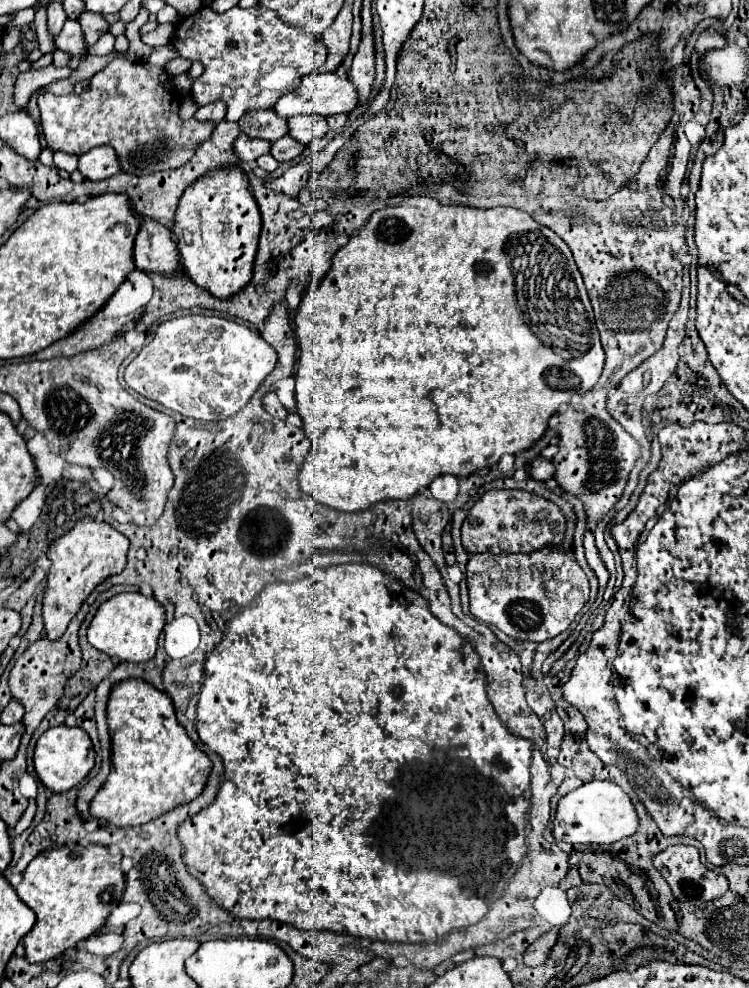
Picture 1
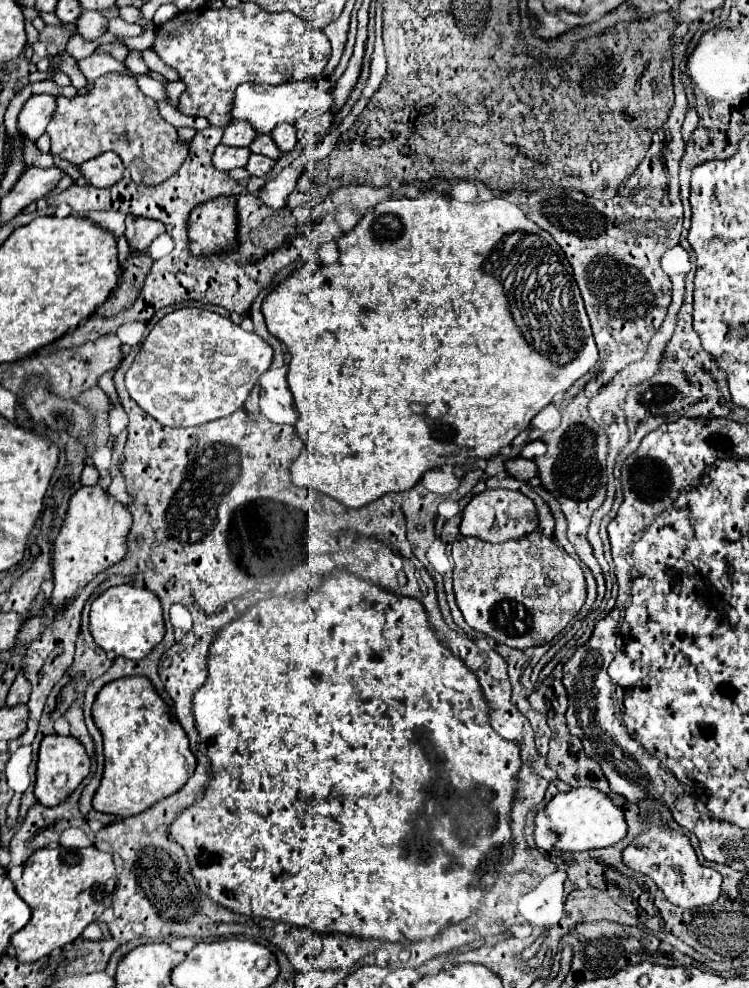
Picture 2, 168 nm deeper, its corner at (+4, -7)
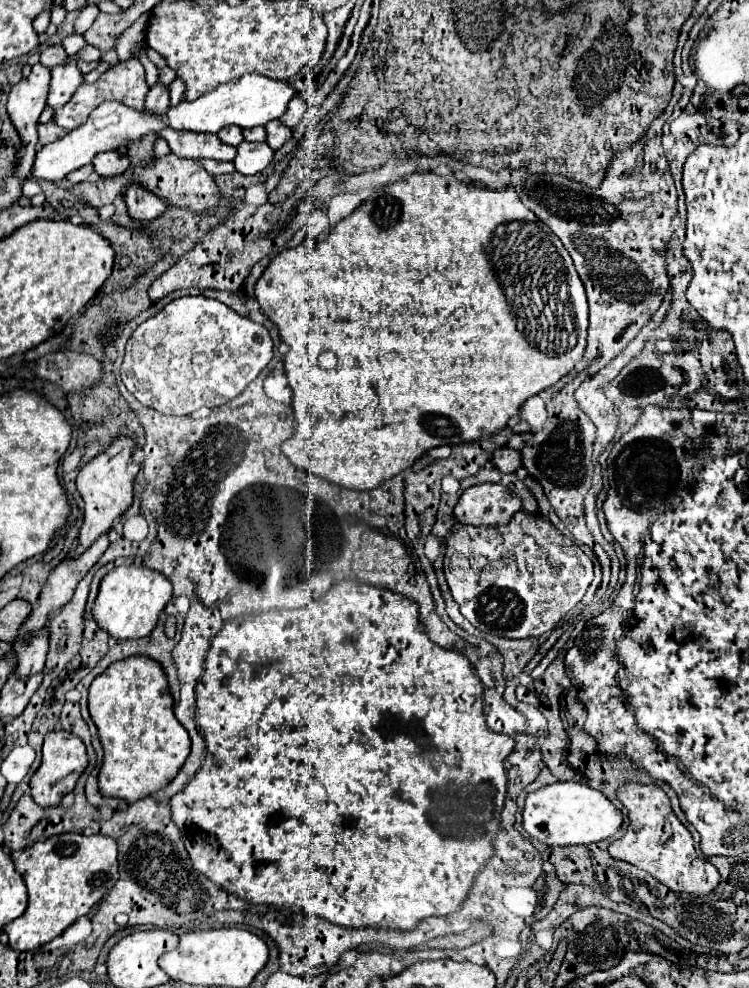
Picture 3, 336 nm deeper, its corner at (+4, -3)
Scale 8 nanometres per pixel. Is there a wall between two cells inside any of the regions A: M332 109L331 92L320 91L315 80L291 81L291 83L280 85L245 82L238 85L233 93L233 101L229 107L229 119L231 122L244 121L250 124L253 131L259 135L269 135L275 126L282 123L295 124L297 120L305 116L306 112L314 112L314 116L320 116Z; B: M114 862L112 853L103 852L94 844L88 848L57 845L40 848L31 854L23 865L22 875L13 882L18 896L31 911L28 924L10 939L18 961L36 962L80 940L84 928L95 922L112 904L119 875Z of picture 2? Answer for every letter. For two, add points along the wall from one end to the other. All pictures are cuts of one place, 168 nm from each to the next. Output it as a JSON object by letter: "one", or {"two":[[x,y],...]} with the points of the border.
{"A":"one","B":"one"}

